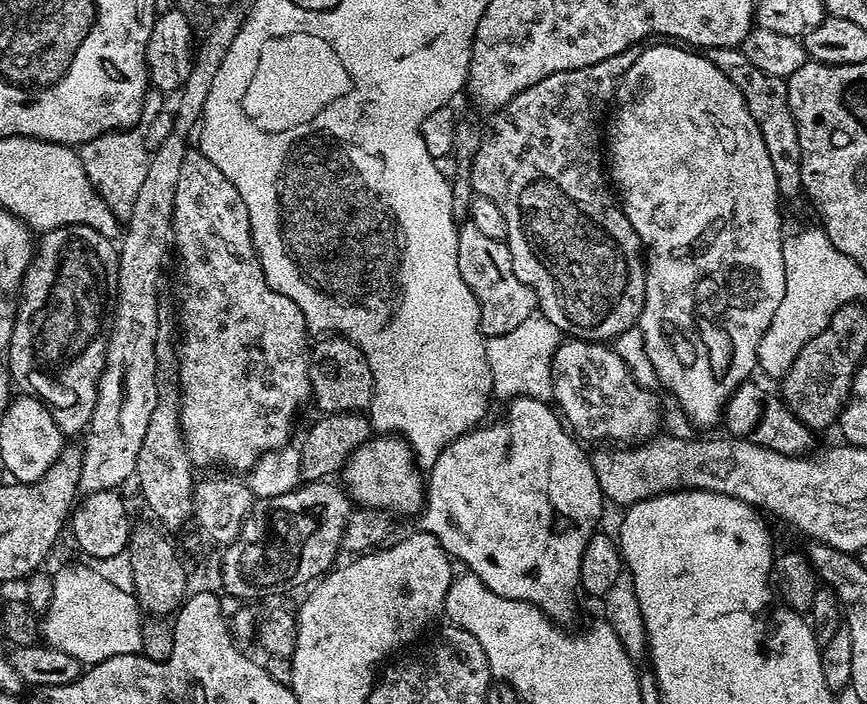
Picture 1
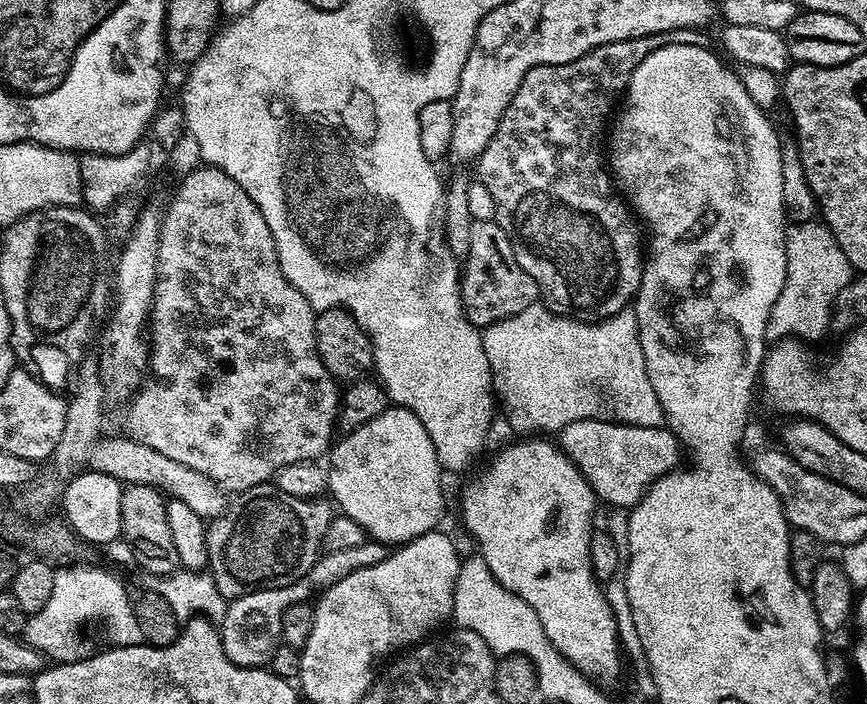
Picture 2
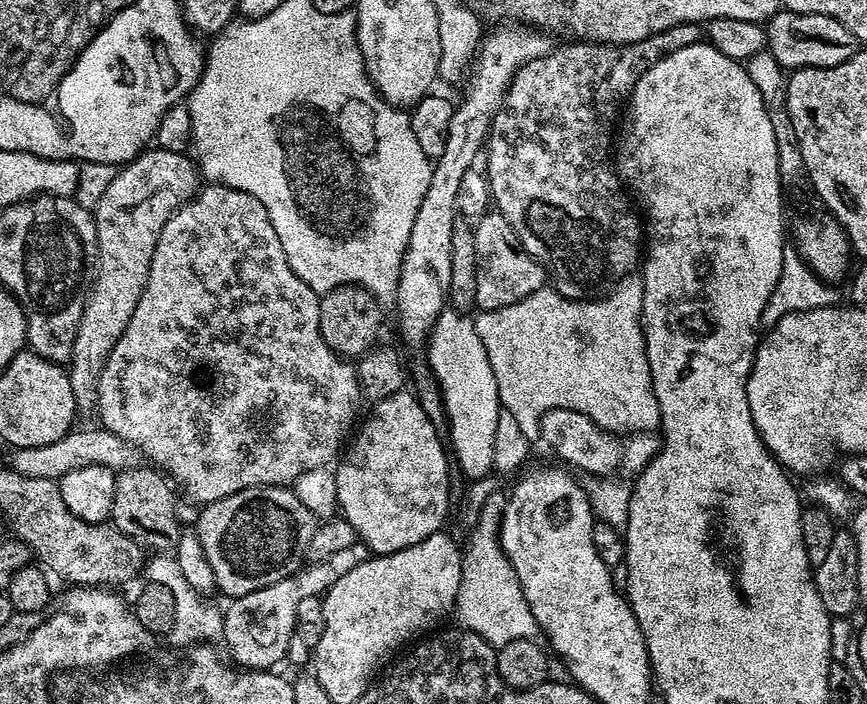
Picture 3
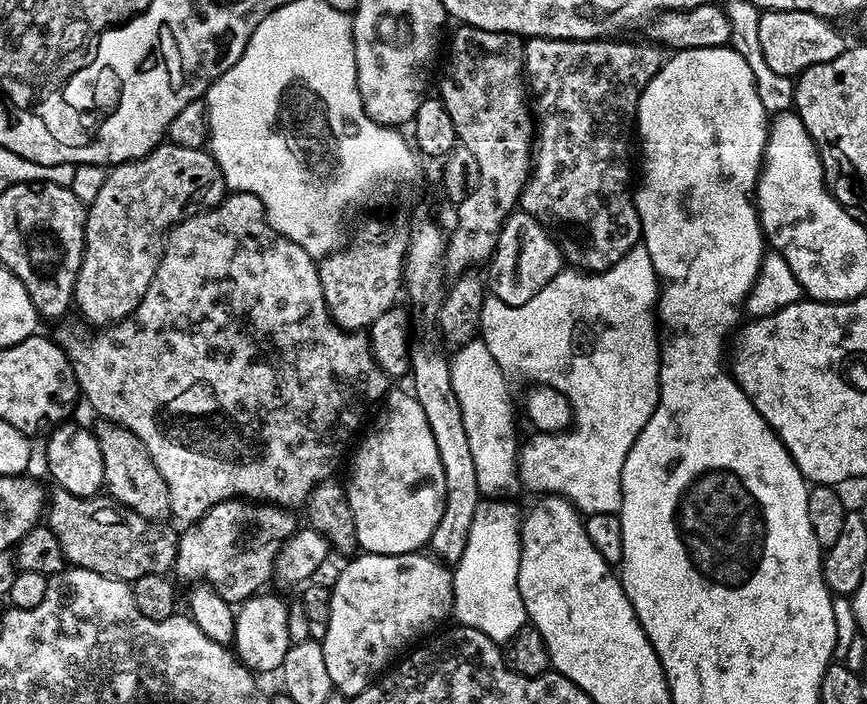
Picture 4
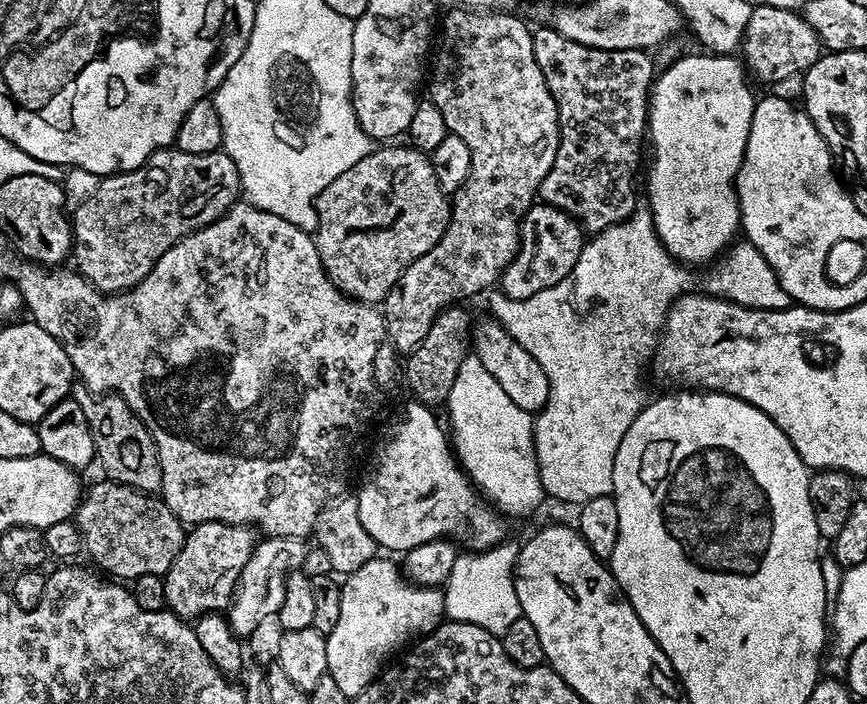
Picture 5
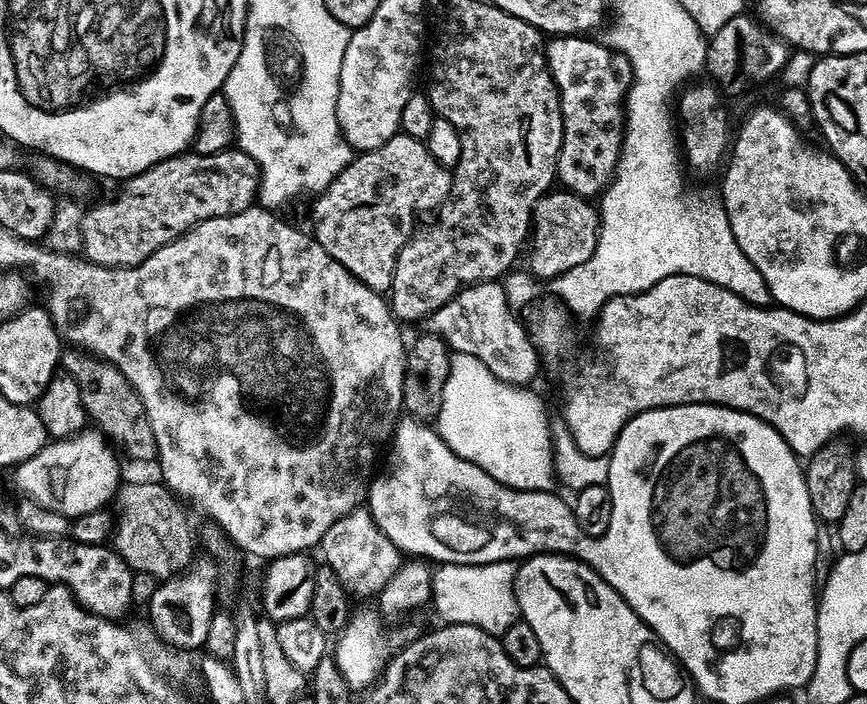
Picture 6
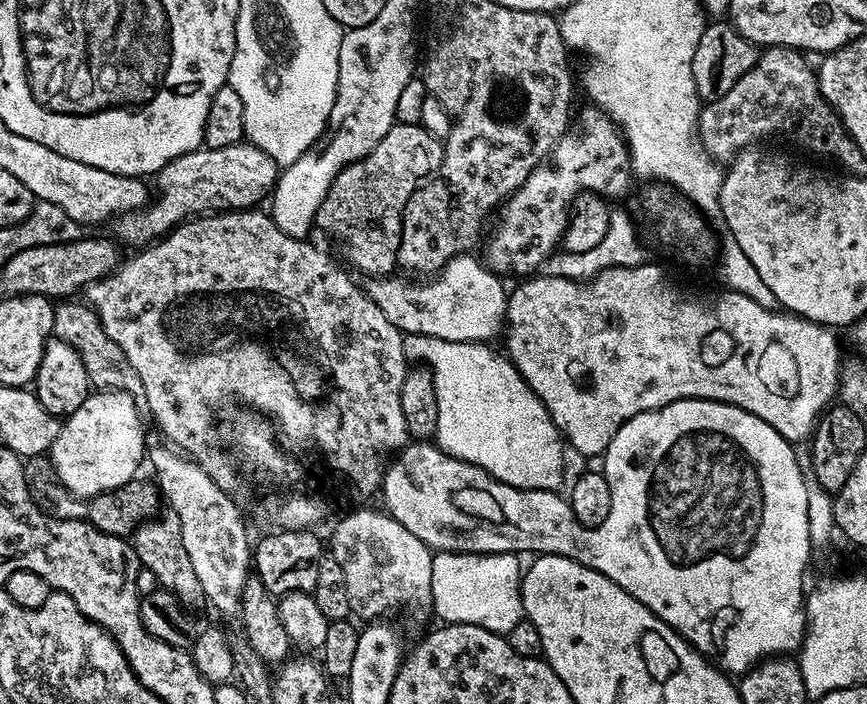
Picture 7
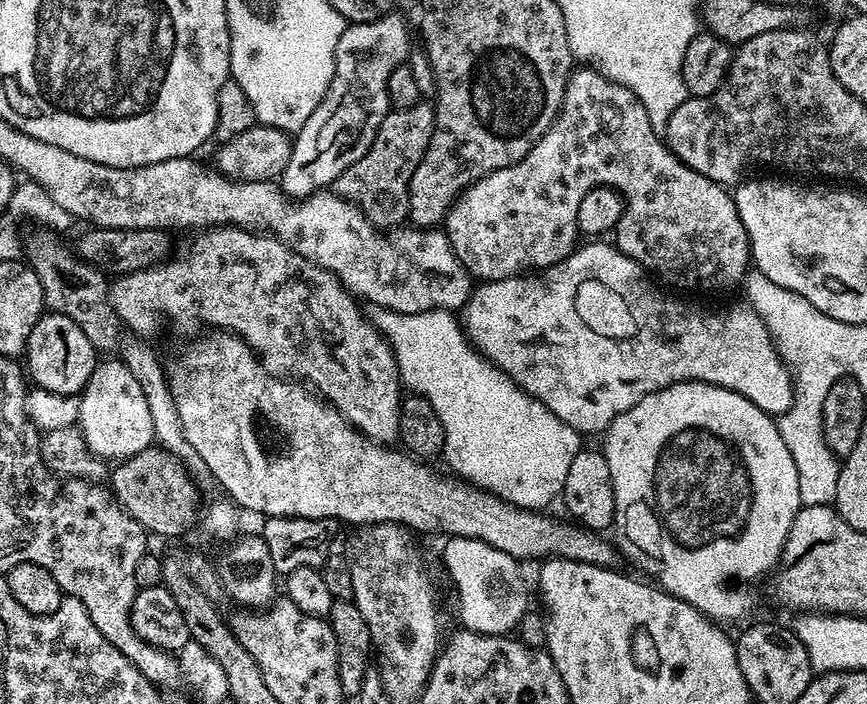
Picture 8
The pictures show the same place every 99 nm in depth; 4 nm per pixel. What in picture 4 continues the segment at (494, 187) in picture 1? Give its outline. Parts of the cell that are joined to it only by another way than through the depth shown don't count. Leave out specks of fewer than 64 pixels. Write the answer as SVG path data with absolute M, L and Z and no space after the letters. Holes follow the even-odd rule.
M528 38L524 40L524 67L526 69L526 84L530 89L530 104L534 109L534 159L526 190L520 193L519 207L530 216L535 216L540 223L551 225L552 216L562 223L554 228L554 236L560 245L560 254L565 261L568 260L573 269L583 270L588 274L599 274L612 268L614 262L621 260L631 248L641 243L640 219L634 199L634 172L628 169L628 143L634 140L634 125L638 102L646 90L646 86L658 74L660 65L666 56L655 43L648 44L615 44L612 38L603 40L555 40L554 38Z

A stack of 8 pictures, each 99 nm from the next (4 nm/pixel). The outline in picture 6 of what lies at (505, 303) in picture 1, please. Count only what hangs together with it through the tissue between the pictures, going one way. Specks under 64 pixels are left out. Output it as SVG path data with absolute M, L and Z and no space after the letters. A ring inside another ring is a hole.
M552 190L536 204L534 213L534 231L530 236L532 253L528 256L527 271L541 276L545 282L551 282L557 276L566 274L566 270L574 270L574 266L582 266L590 254L594 254L594 246L600 233L600 213L591 199L576 196L567 190Z

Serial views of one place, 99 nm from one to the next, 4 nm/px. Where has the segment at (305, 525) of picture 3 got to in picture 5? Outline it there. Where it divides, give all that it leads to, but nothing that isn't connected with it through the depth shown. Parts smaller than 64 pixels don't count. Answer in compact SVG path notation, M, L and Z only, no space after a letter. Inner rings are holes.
M206 522L195 525L185 535L178 558L174 558L170 570L163 575L167 611L181 620L192 622L207 612L227 609L232 603L243 567L258 543L258 536L252 532L255 531L247 524Z

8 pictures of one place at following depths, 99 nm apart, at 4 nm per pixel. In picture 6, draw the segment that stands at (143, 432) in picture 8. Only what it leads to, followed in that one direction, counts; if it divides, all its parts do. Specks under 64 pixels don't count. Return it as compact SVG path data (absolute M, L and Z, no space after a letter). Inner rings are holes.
M85 430L64 439L53 439L45 444L42 450L38 450L38 454L34 454L28 460L21 460L11 473L13 474L12 480L22 495L29 496L33 500L32 504L37 509L47 509L67 518L75 518L103 509L115 497L122 484L120 464L116 461L116 456L118 457L117 449L113 447L103 432Z

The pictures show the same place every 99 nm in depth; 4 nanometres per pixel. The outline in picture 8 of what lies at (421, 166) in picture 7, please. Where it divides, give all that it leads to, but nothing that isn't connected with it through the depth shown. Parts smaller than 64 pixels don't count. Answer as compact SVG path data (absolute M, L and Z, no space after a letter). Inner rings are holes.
M421 102L409 108L392 108L386 114L386 118L382 118L382 126L378 126L378 134L374 138L370 150L366 150L366 154L362 154L362 158L358 158L358 162L354 162L354 166L346 166L346 170L342 170L342 174L338 174L338 178L330 185L331 191L355 204L360 209L360 213L381 230L392 230L403 225L408 220L410 178L414 174L414 170L418 170L418 162L422 162L422 158L430 146L435 125L436 109L431 103Z

